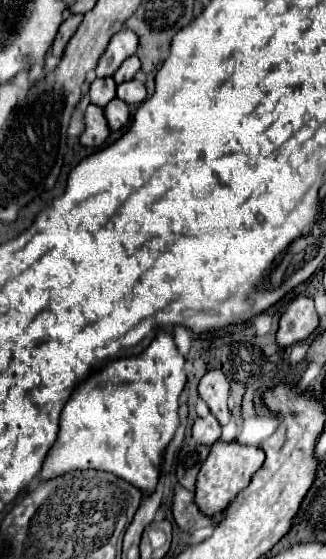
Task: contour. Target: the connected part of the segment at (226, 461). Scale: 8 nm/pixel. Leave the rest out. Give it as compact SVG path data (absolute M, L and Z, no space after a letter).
M218 440L210 448L210 456L206 458L198 474L196 504L200 506L200 510L208 516L224 510L248 486L248 482L252 480L252 476L262 464L264 464L264 452L260 450L260 446L246 446L240 444L238 440L230 440L230 442Z

